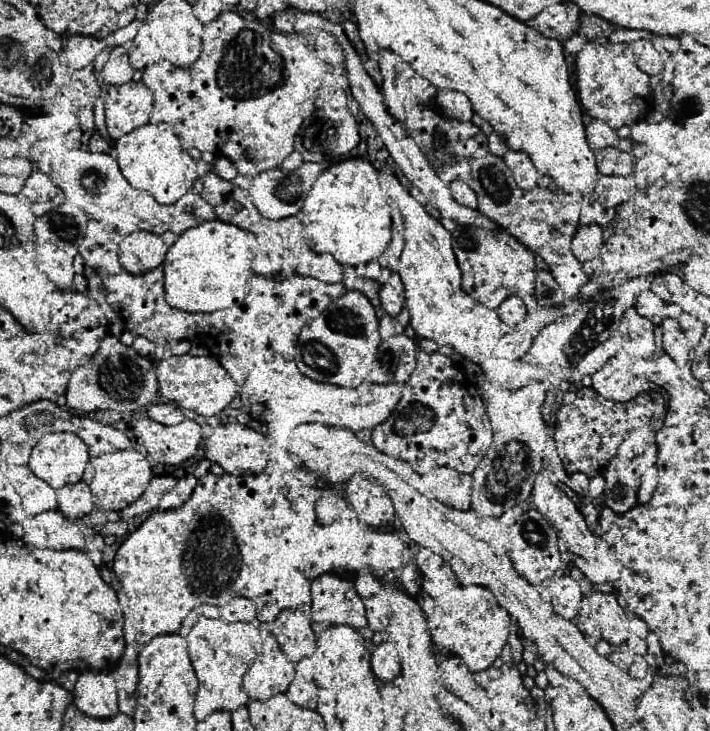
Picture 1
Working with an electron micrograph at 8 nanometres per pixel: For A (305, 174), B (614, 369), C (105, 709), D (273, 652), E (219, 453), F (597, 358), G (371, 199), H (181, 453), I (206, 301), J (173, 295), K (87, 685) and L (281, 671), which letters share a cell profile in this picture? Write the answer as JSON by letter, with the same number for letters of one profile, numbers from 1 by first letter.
{"A":1,"B":2,"C":3,"D":4,"E":5,"F":6,"G":7,"H":8,"I":9,"J":9,"K":3,"L":4}

